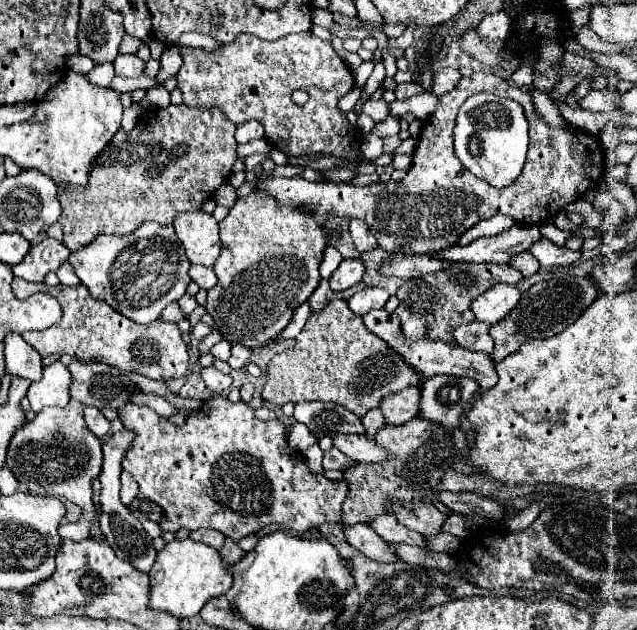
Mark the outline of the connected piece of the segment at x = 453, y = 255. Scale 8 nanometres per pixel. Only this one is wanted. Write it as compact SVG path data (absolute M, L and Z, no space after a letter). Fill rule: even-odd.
M515 225L509 231L495 235L491 239L475 239L475 243L469 243L465 247L455 245L455 247L449 247L447 251L437 251L435 255L429 255L429 257L437 257L449 263L455 263L455 261L507 263L515 253L527 251L531 243L537 241L539 237L541 233L535 225L531 227Z

